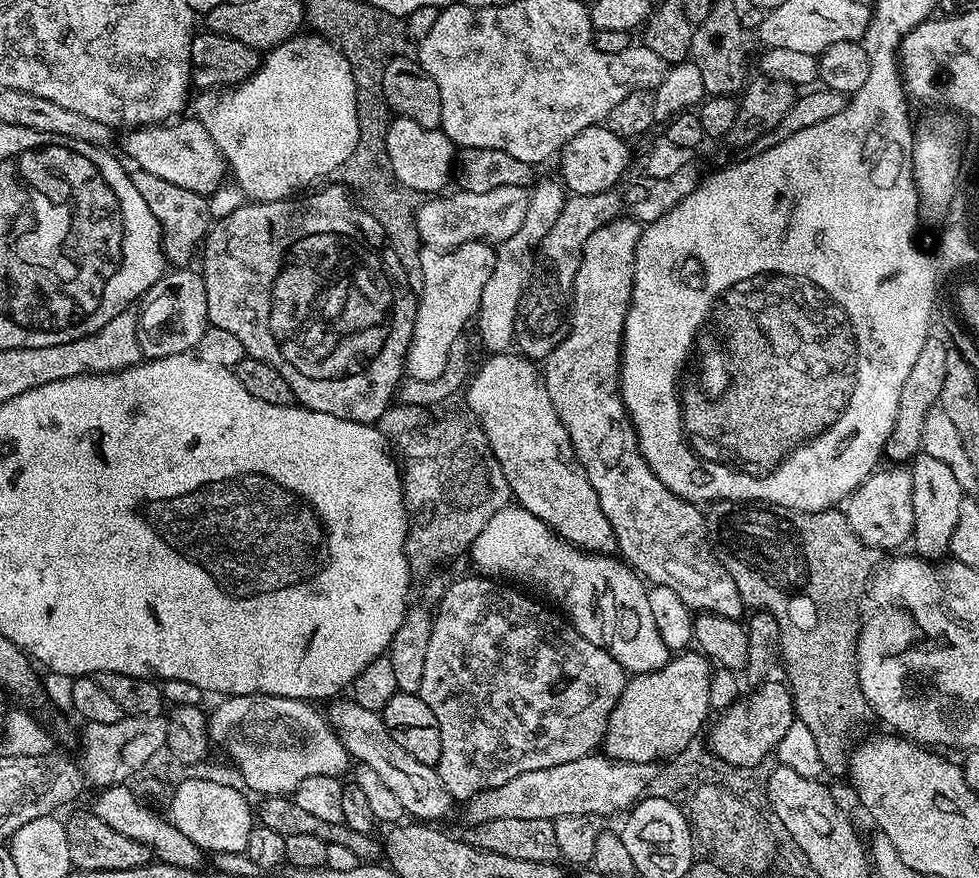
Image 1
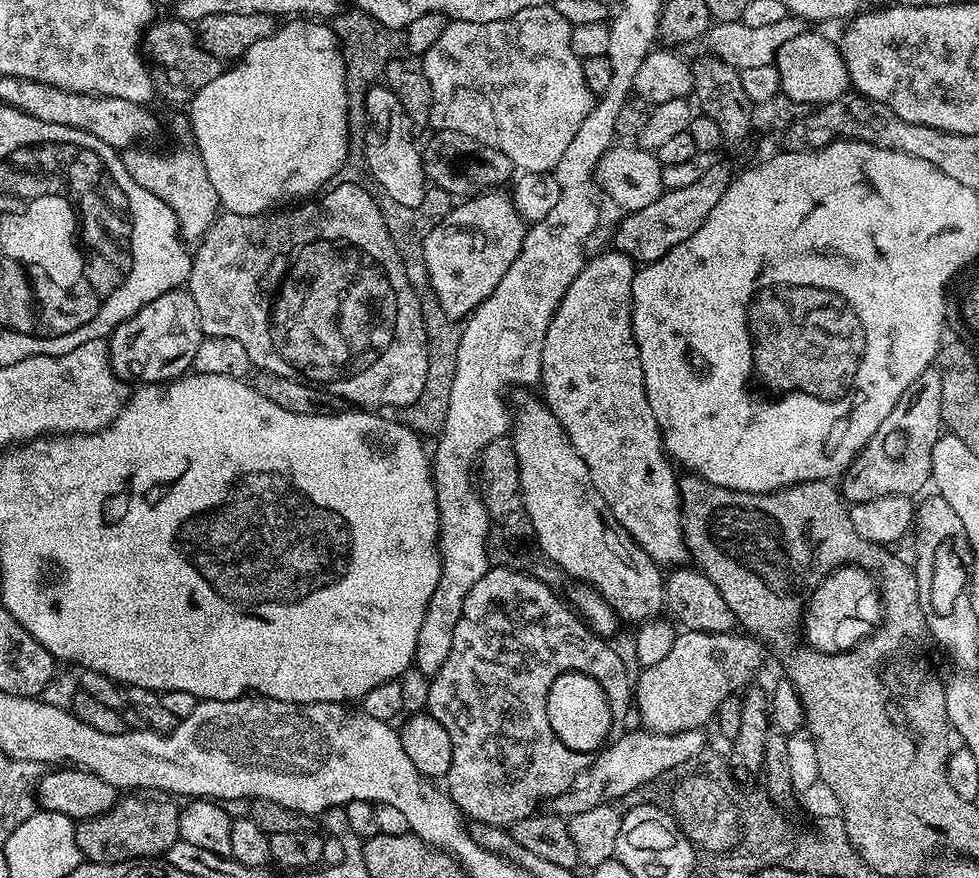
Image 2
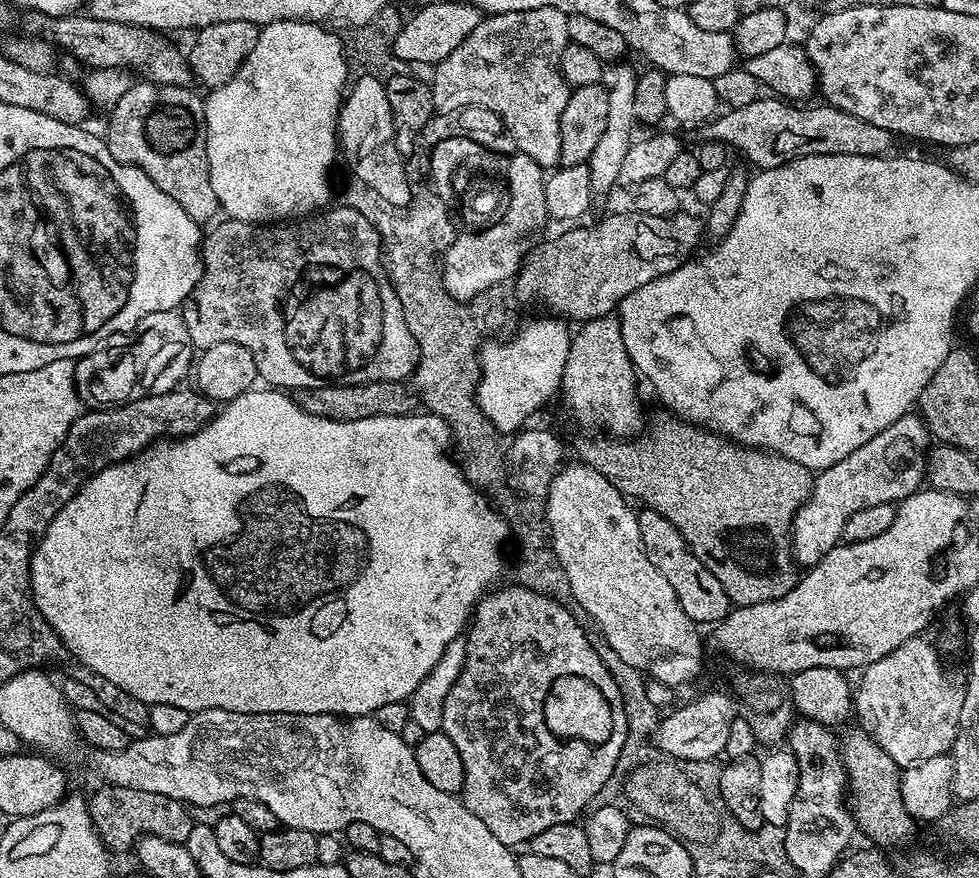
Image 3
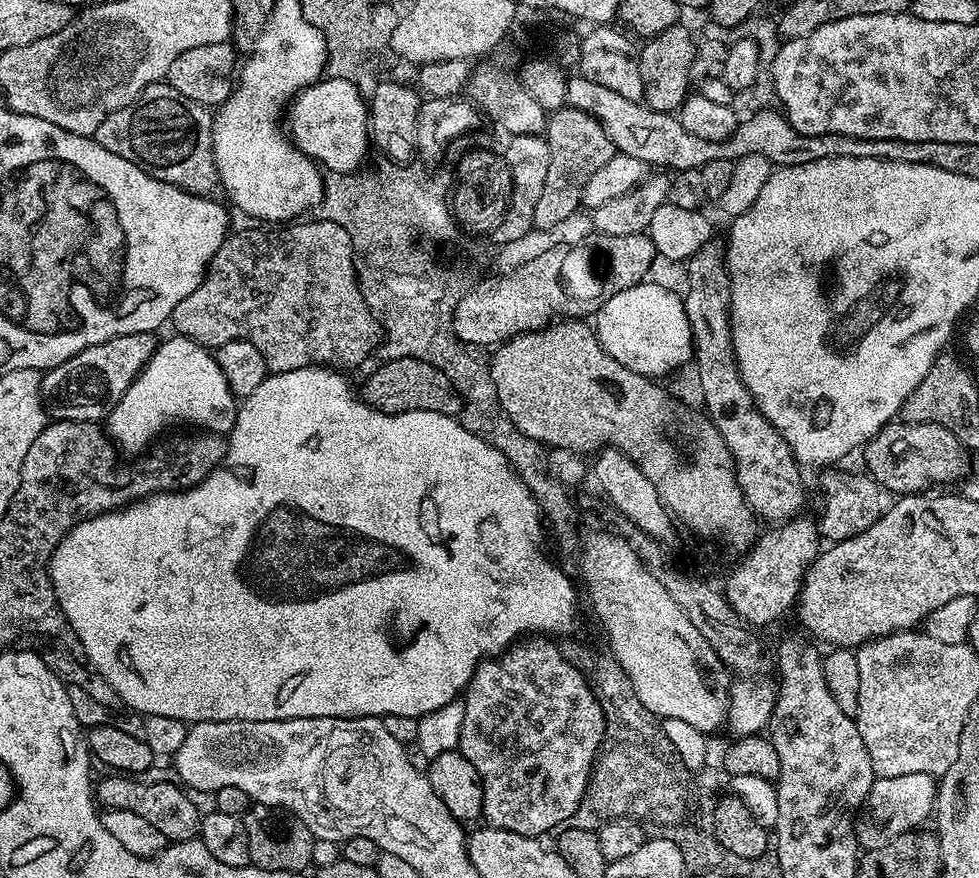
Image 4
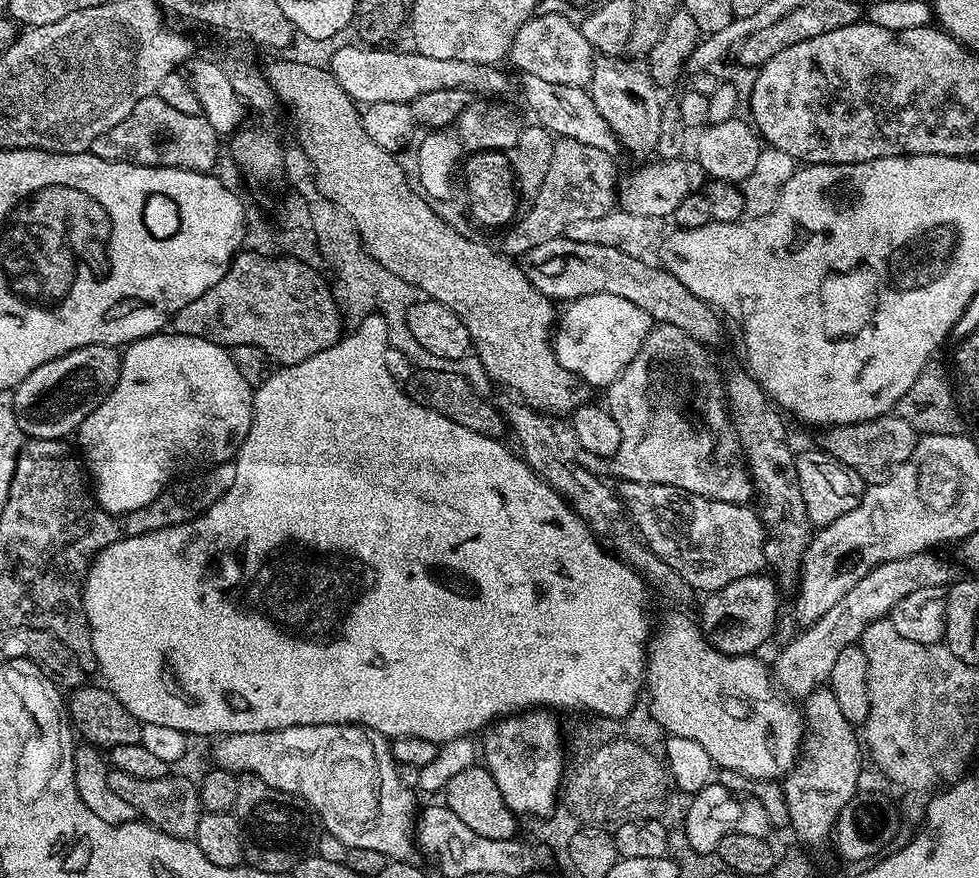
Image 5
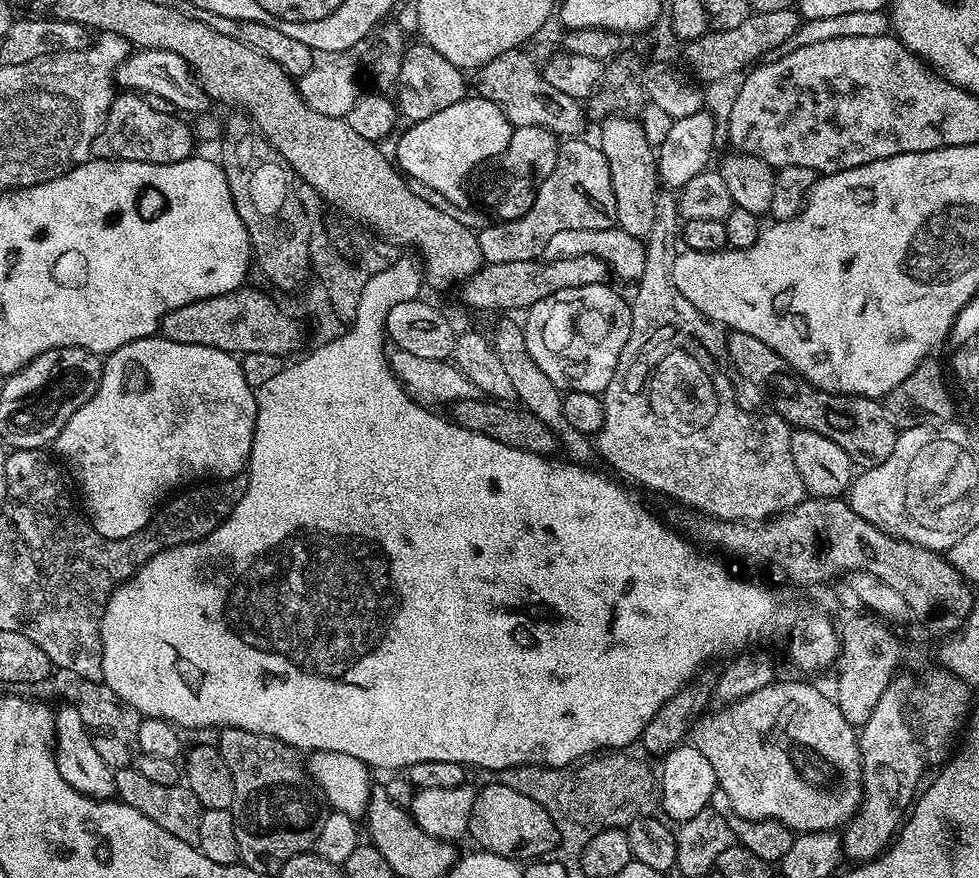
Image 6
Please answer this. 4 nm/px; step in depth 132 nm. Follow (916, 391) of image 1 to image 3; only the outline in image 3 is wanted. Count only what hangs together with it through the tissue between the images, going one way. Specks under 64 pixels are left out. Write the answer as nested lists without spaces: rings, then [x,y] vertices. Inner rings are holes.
[[[909,414],[874,434],[870,442],[858,446],[858,450],[842,458],[842,462],[819,469],[812,481],[812,493],[792,519],[790,547],[797,565],[817,564],[831,548],[841,543],[842,526],[846,526],[850,514],[866,510],[866,506],[896,504],[921,491],[926,480],[928,440],[930,433],[924,421],[919,415]]]

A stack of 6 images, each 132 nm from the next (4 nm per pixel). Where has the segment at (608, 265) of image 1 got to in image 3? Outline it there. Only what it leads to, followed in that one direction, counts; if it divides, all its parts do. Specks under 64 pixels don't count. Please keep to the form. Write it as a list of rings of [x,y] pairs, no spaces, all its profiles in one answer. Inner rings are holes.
[[[615,315],[583,321],[575,329],[570,354],[562,374],[559,395],[564,396],[568,412],[584,430],[603,430],[617,438],[635,438],[644,431],[646,419],[636,393],[638,373],[622,342],[622,330]]]

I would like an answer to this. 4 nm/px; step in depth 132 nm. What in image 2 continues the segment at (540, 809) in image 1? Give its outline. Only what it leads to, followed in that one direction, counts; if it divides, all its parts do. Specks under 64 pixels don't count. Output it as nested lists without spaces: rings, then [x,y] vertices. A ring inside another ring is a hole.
[[[699,728],[686,730],[678,734],[658,734],[647,730],[632,732],[625,730],[617,740],[597,751],[592,765],[580,772],[578,778],[562,794],[551,797],[551,811],[565,818],[574,814],[582,814],[582,810],[594,810],[594,806],[602,806],[620,802],[623,796],[639,790],[643,784],[664,776],[667,772],[675,773],[684,764],[696,758],[699,752],[705,751],[704,732]]]

